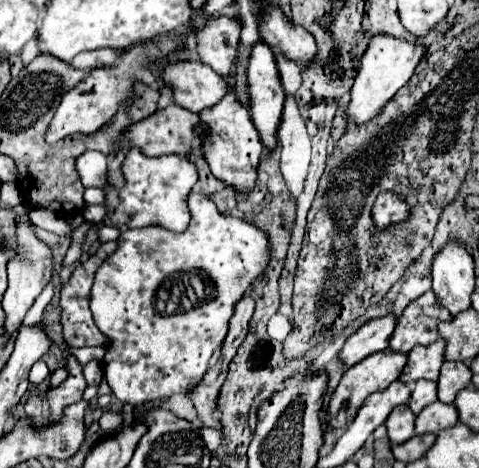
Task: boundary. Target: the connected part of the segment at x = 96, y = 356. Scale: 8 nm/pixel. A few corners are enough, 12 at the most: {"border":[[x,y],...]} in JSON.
{"border":[[68,348],[82,364],[102,360],[106,348]]}

